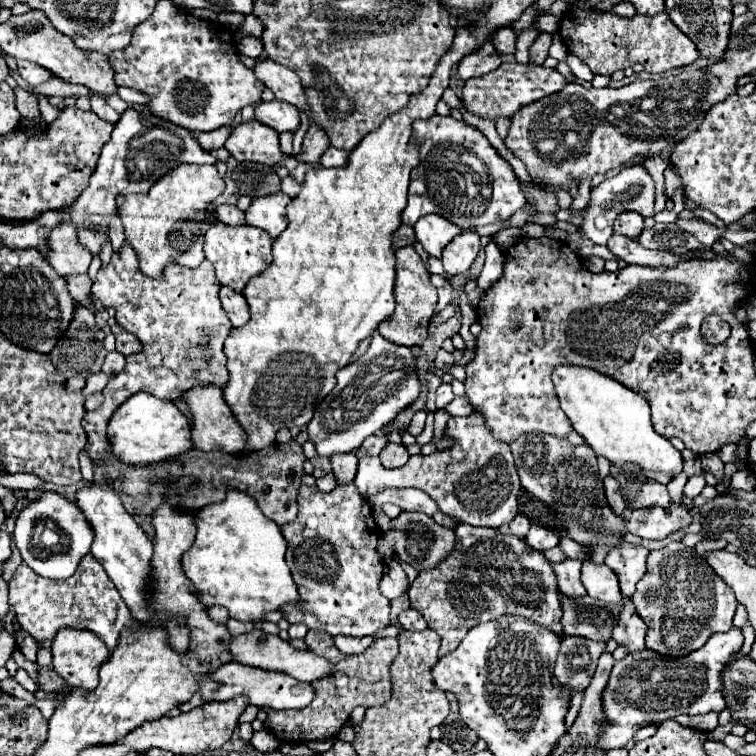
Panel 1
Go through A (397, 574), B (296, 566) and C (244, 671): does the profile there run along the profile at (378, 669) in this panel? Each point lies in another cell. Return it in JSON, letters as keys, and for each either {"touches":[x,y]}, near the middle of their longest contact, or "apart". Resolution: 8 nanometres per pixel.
{"A":"apart","B":{"touches":[323,631]},"C":{"touches":[302,707]}}

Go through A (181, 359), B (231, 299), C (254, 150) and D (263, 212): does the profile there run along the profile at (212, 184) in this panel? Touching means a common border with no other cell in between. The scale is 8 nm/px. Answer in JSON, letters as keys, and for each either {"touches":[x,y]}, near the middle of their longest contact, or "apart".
{"A":{"touches":[165,266]},"B":"apart","C":"apart","D":"apart"}

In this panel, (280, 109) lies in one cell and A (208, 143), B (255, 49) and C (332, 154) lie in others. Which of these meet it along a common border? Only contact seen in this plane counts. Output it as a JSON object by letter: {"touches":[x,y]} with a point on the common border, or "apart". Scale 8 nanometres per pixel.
{"A":"apart","B":"apart","C":"apart"}

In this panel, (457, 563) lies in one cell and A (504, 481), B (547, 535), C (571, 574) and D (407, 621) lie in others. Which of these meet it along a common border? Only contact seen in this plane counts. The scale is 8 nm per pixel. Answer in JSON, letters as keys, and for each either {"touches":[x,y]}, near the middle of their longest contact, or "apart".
{"A":{"touches":[478,526]},"B":{"touches":[531,546]},"C":{"touches":[555,576]},"D":{"touches":[421,615]}}

